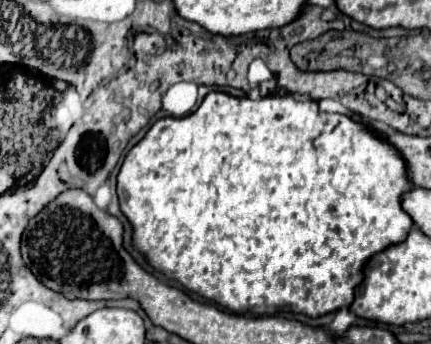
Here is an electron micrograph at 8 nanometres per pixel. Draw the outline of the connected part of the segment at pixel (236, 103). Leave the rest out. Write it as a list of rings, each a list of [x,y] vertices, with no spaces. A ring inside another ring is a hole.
[[[211,91],[203,103],[199,105],[197,111],[185,115],[185,117],[165,117],[165,119],[159,119],[151,129],[149,133],[143,137],[141,143],[137,143],[129,155],[125,157],[123,161],[123,167],[119,171],[119,177],[117,177],[117,193],[119,193],[119,201],[121,201],[121,211],[125,213],[125,217],[131,221],[133,225],[133,237],[135,237],[135,245],[139,251],[143,251],[149,259],[149,263],[159,269],[161,273],[165,273],[167,277],[173,277],[173,279],[179,279],[181,285],[185,285],[187,289],[235,311],[235,313],[249,313],[249,315],[277,315],[277,313],[305,313],[309,317],[321,317],[321,315],[327,315],[327,313],[333,313],[333,311],[339,311],[341,307],[349,307],[353,303],[353,297],[355,297],[355,287],[363,281],[363,267],[367,265],[367,261],[381,253],[383,249],[387,249],[389,245],[397,245],[401,241],[407,239],[411,227],[413,227],[413,221],[411,217],[403,211],[401,207],[401,195],[407,193],[409,189],[413,187],[411,179],[407,177],[407,161],[403,159],[403,155],[383,137],[375,135],[373,129],[363,123],[361,119],[353,119],[349,115],[343,115],[343,113],[325,113],[319,109],[319,103],[313,101],[313,99],[307,99],[307,101],[297,101],[293,99],[291,95],[283,95],[283,97],[273,97],[273,95],[267,95],[267,97],[261,97],[261,99],[249,99],[249,97],[233,97],[229,93],[221,93],[221,91]]]

